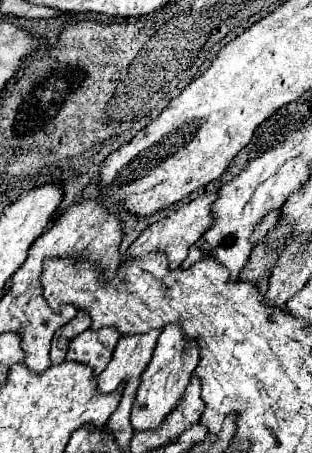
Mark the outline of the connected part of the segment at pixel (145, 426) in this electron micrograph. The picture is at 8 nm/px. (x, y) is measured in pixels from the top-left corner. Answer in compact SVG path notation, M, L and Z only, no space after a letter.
M169 324L167 328L163 328L153 352L153 360L143 372L141 388L137 392L137 398L131 410L131 424L135 432L147 432L147 430L159 428L165 422L165 418L181 404L183 392L191 380L191 368L195 368L195 352L189 352L189 356L183 356L183 344L187 344L187 340L179 324Z

